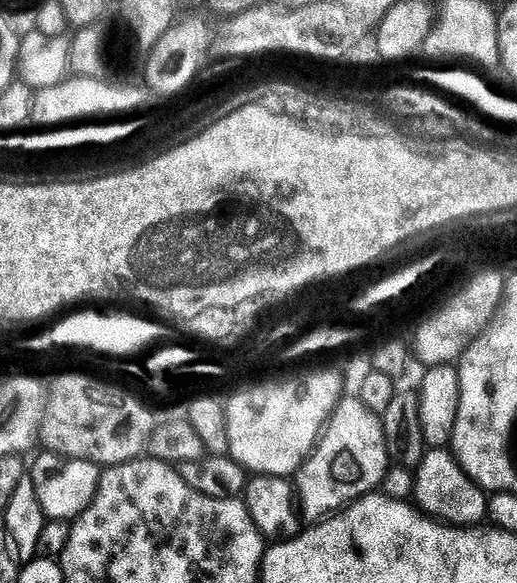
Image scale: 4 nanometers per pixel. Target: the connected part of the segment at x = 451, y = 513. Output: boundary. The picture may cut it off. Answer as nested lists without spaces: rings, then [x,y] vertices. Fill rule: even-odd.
[[[430,449],[416,468],[413,502],[427,515],[455,527],[473,527],[487,518],[488,495],[446,449]]]

